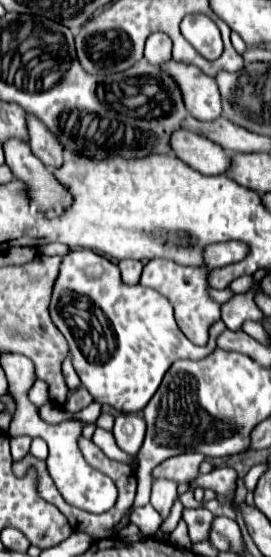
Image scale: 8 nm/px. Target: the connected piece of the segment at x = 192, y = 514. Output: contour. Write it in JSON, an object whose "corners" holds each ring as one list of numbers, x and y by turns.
{"corners":[[199,507,199,509,185,509,183,511,183,519,189,527,189,537,191,541,205,541,209,537,209,527,213,523,213,515,205,509,205,507]]}

